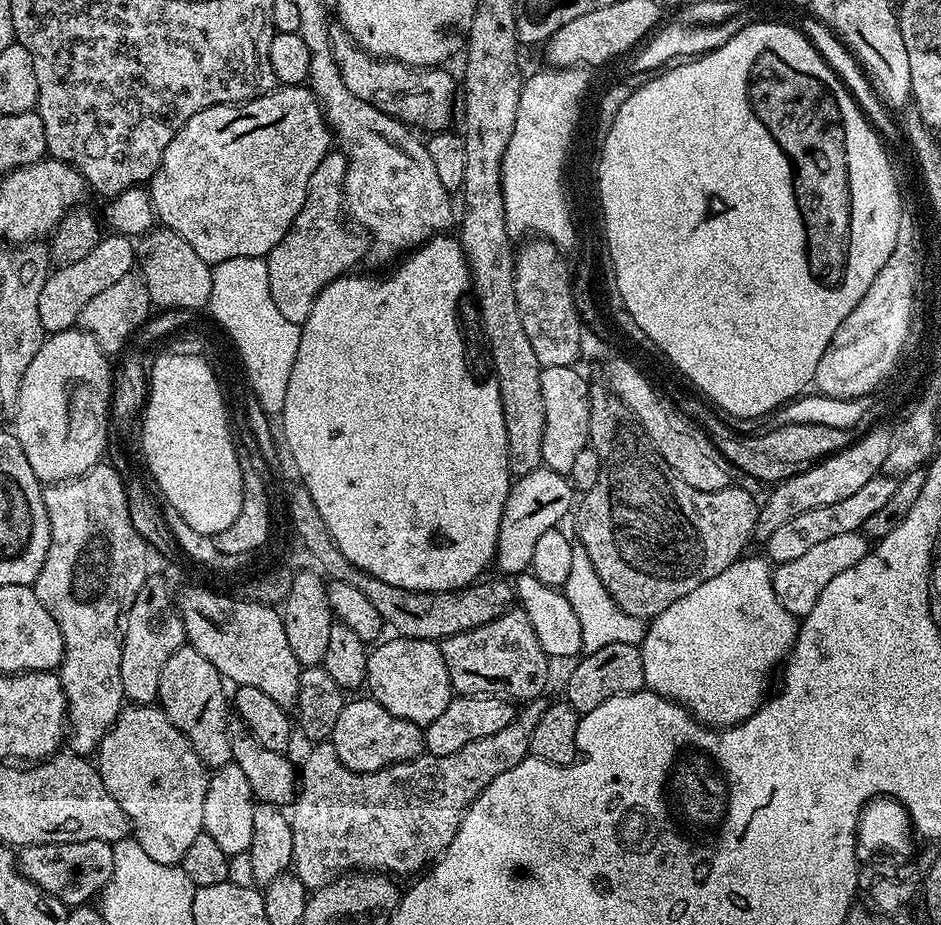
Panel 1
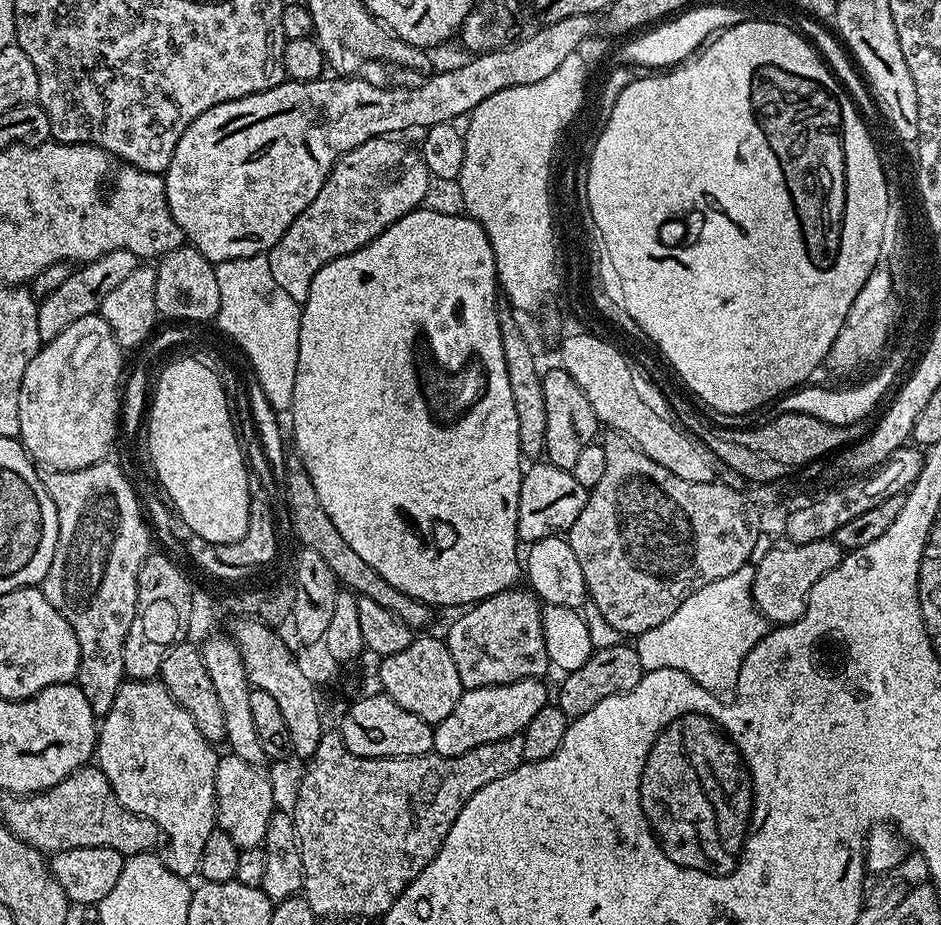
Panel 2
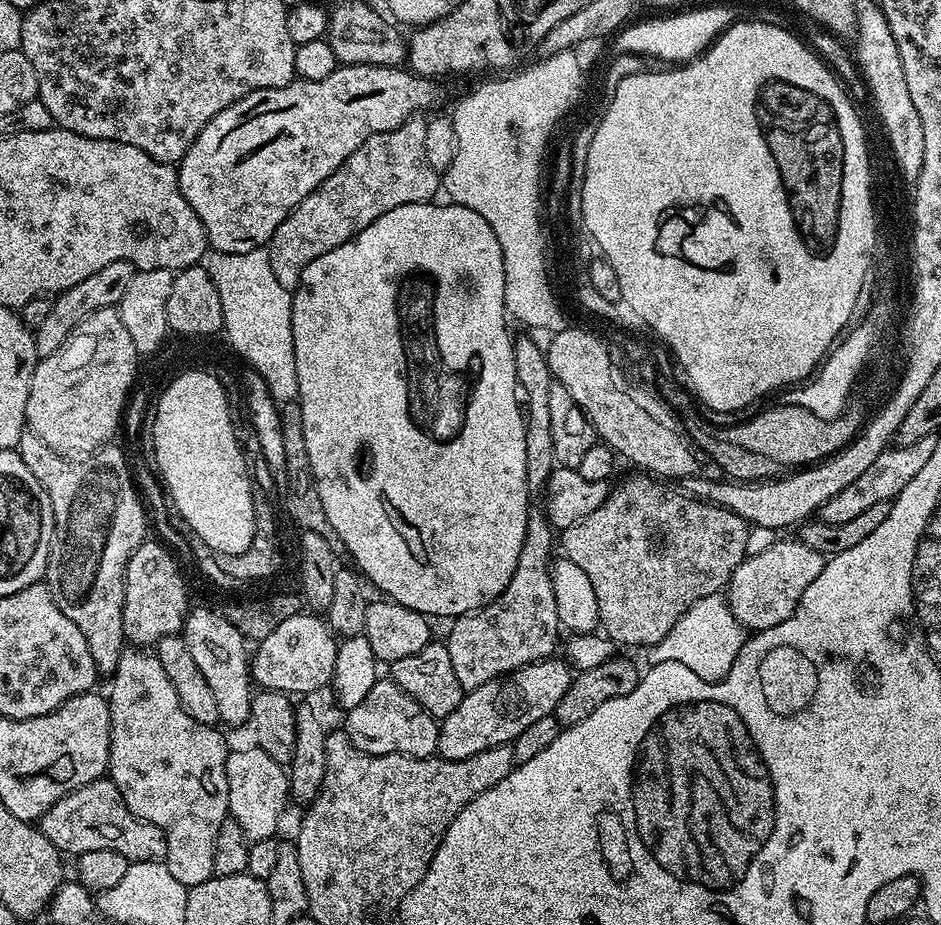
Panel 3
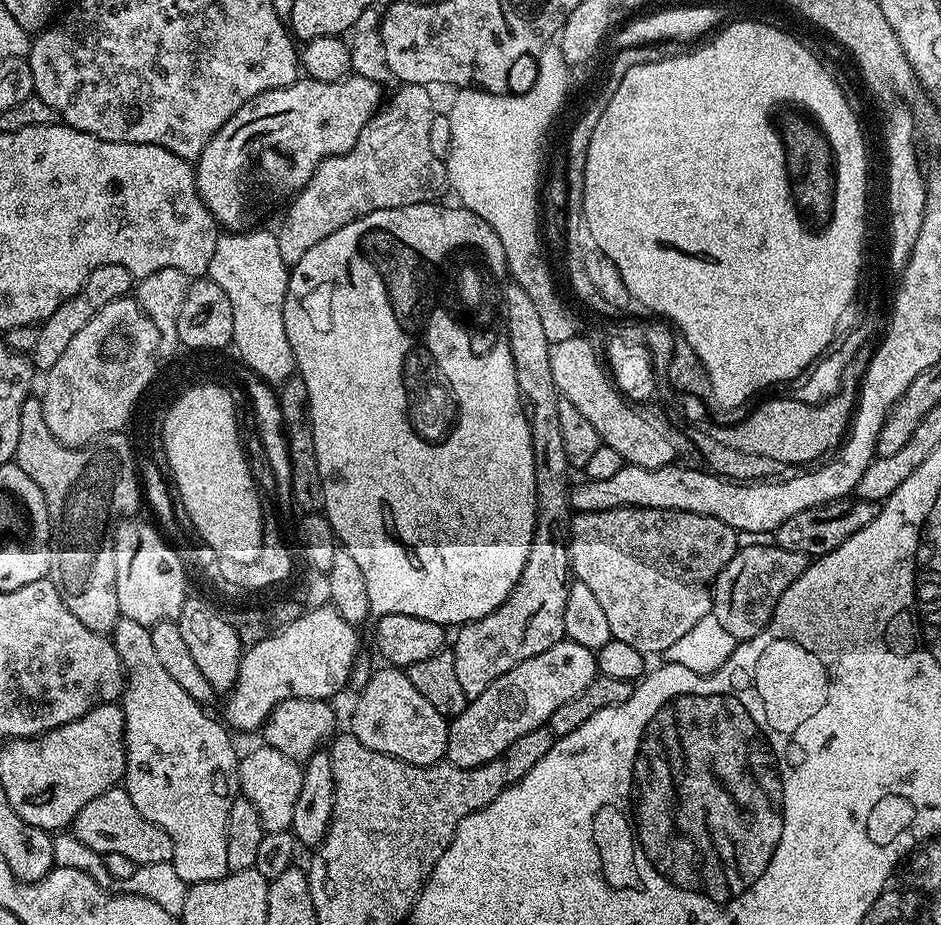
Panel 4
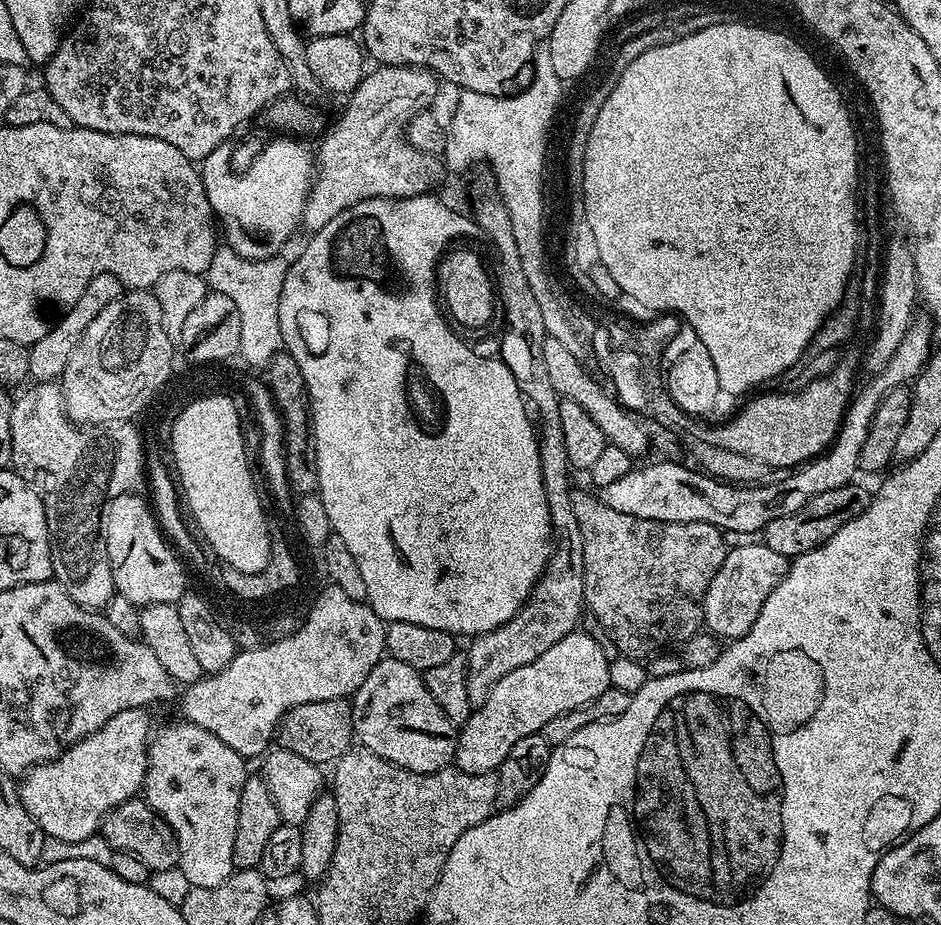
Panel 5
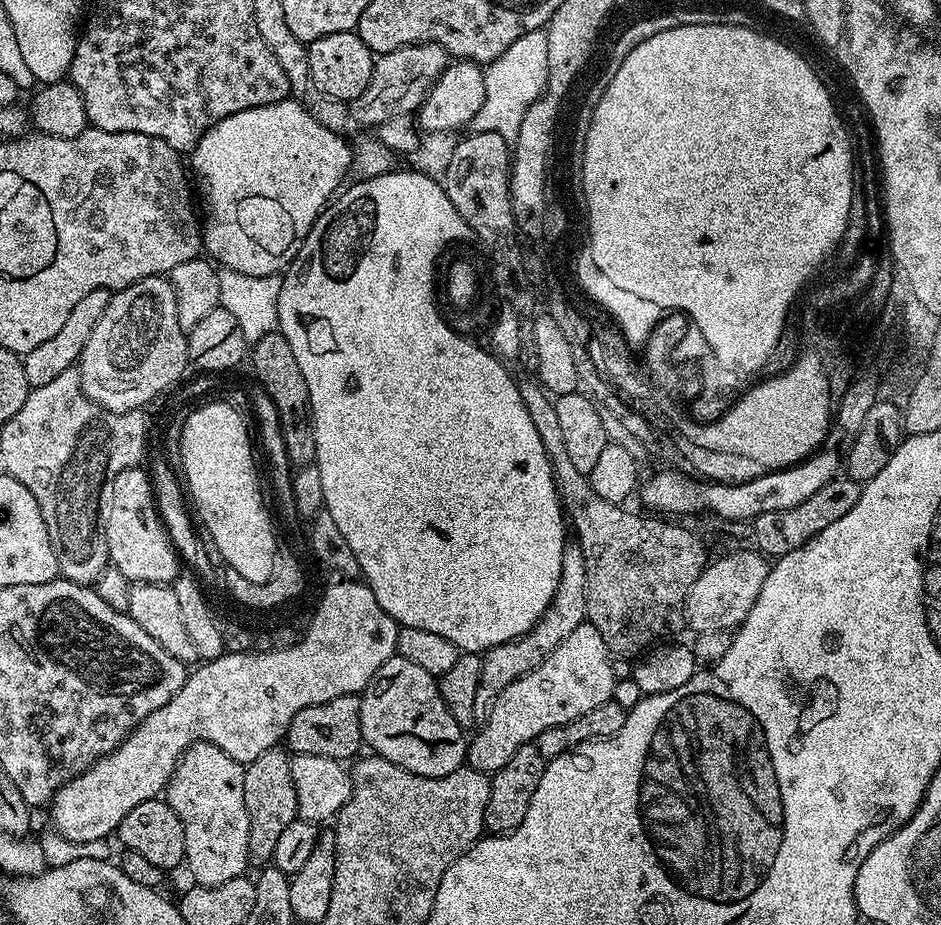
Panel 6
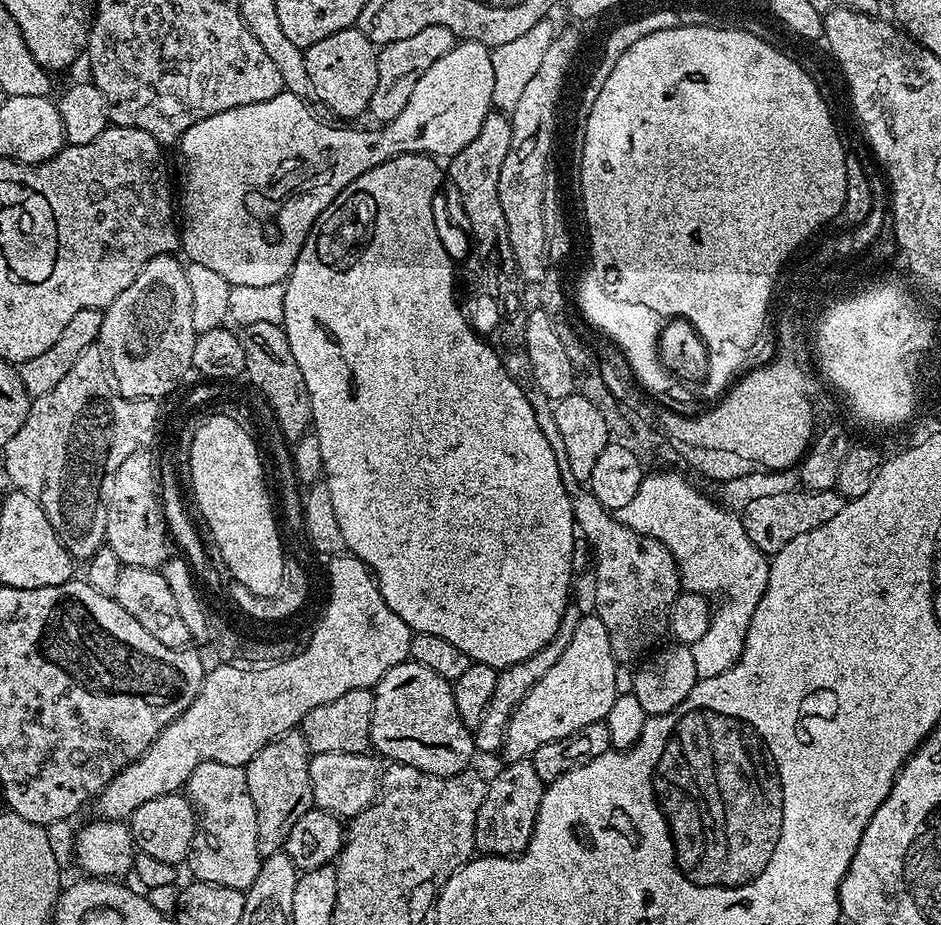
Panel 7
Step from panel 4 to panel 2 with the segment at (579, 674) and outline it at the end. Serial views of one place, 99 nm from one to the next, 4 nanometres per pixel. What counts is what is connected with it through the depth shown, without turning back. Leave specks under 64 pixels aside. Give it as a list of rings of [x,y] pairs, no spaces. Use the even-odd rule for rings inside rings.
[[[537,678],[467,689],[458,698],[458,706],[433,727],[432,752],[438,756],[457,756],[466,754],[466,750],[474,750],[474,746],[486,746],[486,742],[520,736],[530,720],[550,704],[544,683],[543,679]]]

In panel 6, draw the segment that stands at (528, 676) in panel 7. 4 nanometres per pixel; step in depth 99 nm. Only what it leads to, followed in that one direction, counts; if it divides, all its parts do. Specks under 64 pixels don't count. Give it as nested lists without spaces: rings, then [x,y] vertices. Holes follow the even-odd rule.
[[[568,542],[564,545],[562,558],[562,574],[558,582],[556,597],[552,604],[544,611],[542,618],[525,636],[506,642],[502,646],[494,646],[482,656],[482,678],[478,678],[478,698],[474,698],[474,718],[476,724],[481,725],[490,718],[493,702],[518,678],[534,670],[549,654],[566,638],[570,638],[573,630],[578,630],[580,624],[585,623],[588,615],[586,606],[586,558],[582,554],[579,543]]]

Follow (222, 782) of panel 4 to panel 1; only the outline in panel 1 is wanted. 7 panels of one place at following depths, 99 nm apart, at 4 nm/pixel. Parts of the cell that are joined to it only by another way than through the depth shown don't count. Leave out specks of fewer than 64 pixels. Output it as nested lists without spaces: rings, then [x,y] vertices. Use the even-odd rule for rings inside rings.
[[[125,706],[120,709],[120,719],[102,738],[98,749],[98,767],[106,790],[122,806],[128,815],[128,823],[134,838],[154,858],[154,862],[179,865],[186,849],[204,831],[202,802],[206,798],[208,776],[206,766],[198,758],[183,734],[172,725],[172,721],[159,706]]]

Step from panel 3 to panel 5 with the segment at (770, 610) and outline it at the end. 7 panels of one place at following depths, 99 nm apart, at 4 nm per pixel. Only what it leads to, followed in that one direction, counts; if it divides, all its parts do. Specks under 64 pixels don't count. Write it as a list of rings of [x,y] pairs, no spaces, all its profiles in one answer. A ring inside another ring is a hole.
[[[762,542],[729,547],[722,566],[714,574],[704,595],[704,624],[717,638],[731,642],[754,626],[766,598],[788,572],[789,557],[777,554]]]

